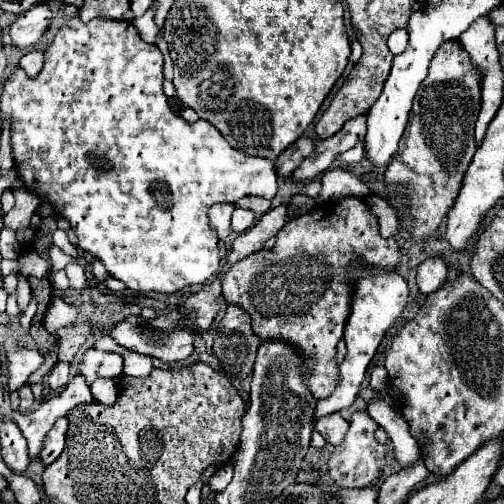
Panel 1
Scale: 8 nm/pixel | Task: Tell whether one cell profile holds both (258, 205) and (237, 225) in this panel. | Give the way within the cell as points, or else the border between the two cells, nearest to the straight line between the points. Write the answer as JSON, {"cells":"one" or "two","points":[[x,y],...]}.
{"cells":"two","points":[[235,208],[250,209],[250,211],[253,211],[257,215],[257,218]]}

